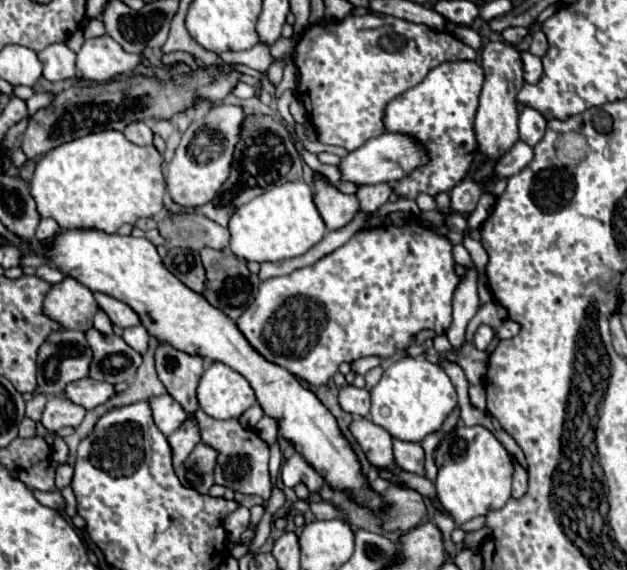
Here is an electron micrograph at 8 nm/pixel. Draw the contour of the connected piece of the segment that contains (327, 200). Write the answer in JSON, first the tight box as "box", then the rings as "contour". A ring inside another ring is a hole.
{"box":[312,171,360,231],"contour":[[[314,171],[312,193],[314,193],[316,209],[318,209],[320,217],[322,217],[322,221],[326,223],[328,231],[344,227],[360,209],[356,195],[342,193],[320,171]]]}

